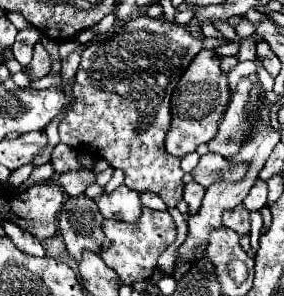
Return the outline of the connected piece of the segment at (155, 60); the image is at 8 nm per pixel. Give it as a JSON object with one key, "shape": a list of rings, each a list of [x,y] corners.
{"shape":[[[137,16],[117,28],[97,36],[81,56],[79,70],[73,80],[69,112],[59,122],[61,142],[77,152],[93,154],[105,158],[113,168],[125,172],[125,184],[137,192],[155,192],[163,198],[167,206],[175,206],[183,198],[183,170],[179,168],[179,158],[167,154],[163,140],[171,124],[169,100],[181,80],[189,62],[201,50],[201,40],[189,36],[183,24],[173,24],[165,20],[153,20],[149,16]]]}

